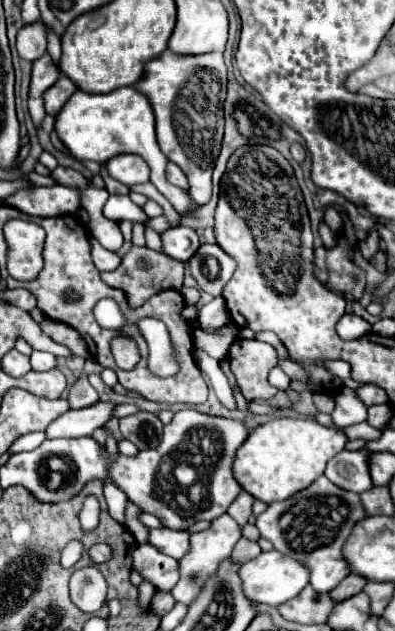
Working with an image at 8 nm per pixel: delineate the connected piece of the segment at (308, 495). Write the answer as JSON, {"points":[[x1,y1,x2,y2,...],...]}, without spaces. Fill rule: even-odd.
{"points":[[318,477,310,487,298,491,290,499,270,503,268,509,258,515,256,527,260,529,262,537,272,541,276,551,288,557,296,557,298,561,308,565,312,587,320,593,326,593,350,575,348,563,342,555,342,547,352,527,366,517,368,515,360,503,358,493,340,489,326,477]]}

